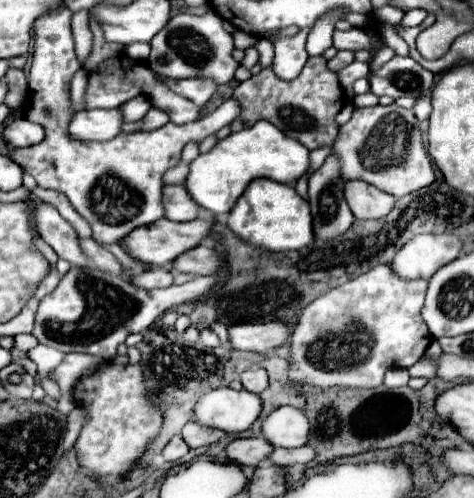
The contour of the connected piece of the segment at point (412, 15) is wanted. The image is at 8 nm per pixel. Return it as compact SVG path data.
M410 10L410 12L406 12L404 14L404 18L402 18L402 22L400 22L400 26L402 28L412 28L412 26L418 26L424 18L426 18L426 10Z

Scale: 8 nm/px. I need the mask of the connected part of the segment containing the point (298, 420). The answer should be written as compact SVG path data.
M280 406L262 422L262 438L274 448L298 448L310 438L310 424L302 410L292 406Z

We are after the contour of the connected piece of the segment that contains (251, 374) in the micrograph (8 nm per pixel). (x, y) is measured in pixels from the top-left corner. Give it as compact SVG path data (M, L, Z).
M254 368L254 370L246 370L242 376L242 386L248 390L248 392L254 392L254 394L262 394L266 388L268 388L268 374L264 368Z

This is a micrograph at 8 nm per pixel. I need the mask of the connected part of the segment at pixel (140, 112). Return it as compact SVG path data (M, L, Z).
M132 98L130 102L124 102L120 106L124 122L138 122L140 118L146 116L148 110L150 110L150 102L146 102L146 98Z

